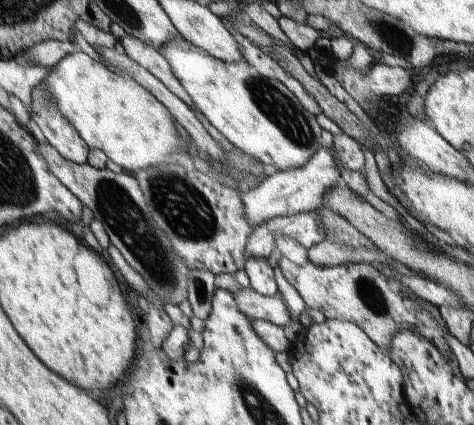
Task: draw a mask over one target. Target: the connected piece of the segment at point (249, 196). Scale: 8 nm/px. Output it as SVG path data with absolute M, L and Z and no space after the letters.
M321 147L317 153L313 153L307 159L305 165L295 169L285 169L285 171L277 171L277 169L269 171L269 175L261 179L261 185L253 189L245 189L239 195L243 205L243 219L255 229L277 217L293 217L299 213L317 211L323 207L323 193L335 183L341 183L341 177L331 159L331 153L327 153L327 149Z

